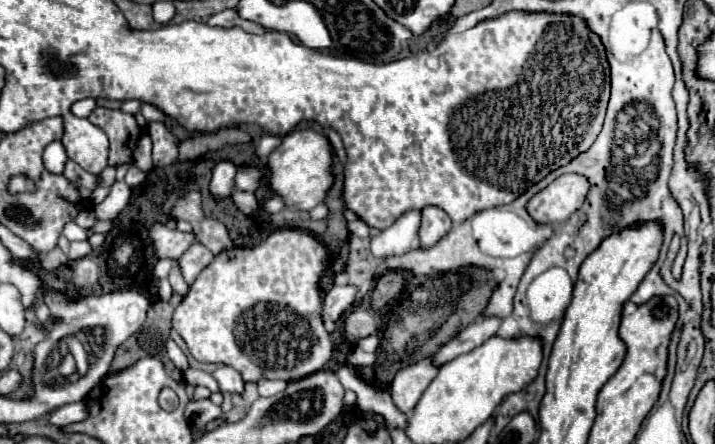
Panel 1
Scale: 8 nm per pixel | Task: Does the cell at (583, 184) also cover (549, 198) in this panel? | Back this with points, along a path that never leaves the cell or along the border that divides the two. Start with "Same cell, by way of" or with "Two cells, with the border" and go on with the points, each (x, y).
Same cell, by way of (566, 197)

